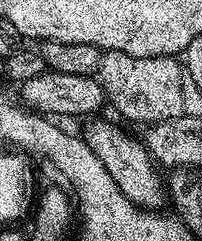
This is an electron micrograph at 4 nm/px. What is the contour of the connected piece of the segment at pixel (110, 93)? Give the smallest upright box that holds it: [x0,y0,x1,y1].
[98,50,185,127]

